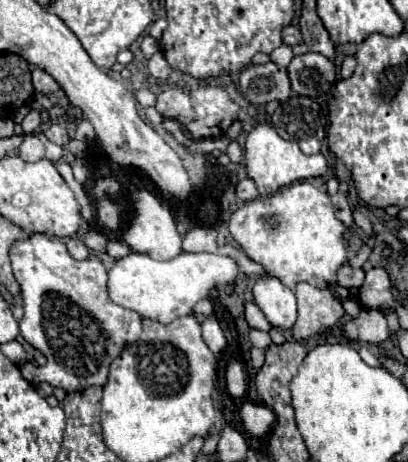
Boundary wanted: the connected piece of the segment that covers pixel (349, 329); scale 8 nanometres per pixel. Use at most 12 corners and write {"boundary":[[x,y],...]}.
{"boundary":[[362,309],[344,325],[350,339],[380,345],[388,339],[386,317]]}

